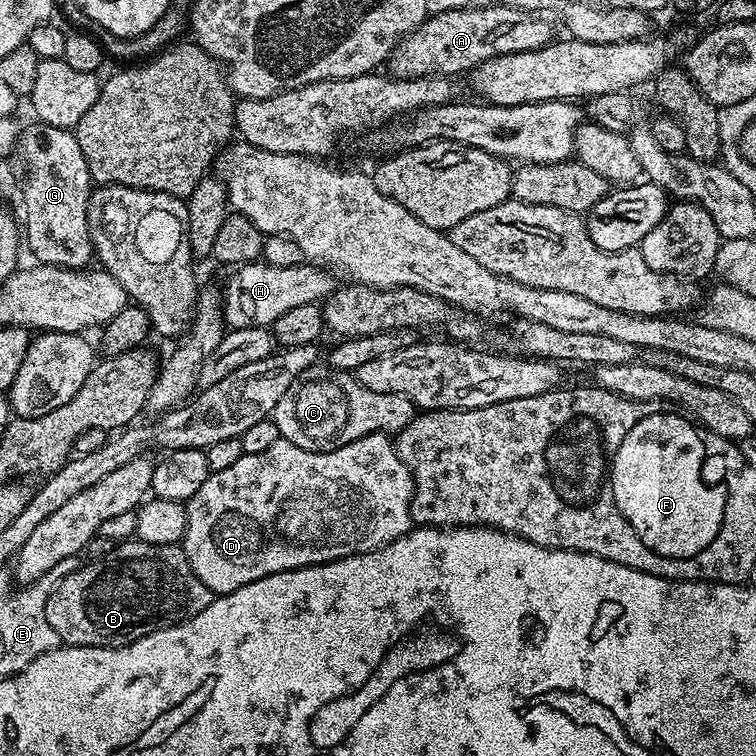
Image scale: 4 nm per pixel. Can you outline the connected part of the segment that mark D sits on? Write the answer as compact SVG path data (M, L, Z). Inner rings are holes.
M371 432L346 446L333 452L311 452L302 450L302 446L294 446L288 440L281 439L270 446L270 450L262 450L258 454L246 452L234 466L226 470L209 472L206 482L184 504L186 510L186 530L182 547L194 574L206 582L208 589L216 596L225 596L250 582L258 582L258 578L266 578L270 574L289 572L295 568L305 568L311 564L328 564L332 560L341 560L347 556L357 556L363 552L373 552L382 548L399 536L404 536L413 527L412 522L412 472L398 458L396 446L391 435L383 432Z

